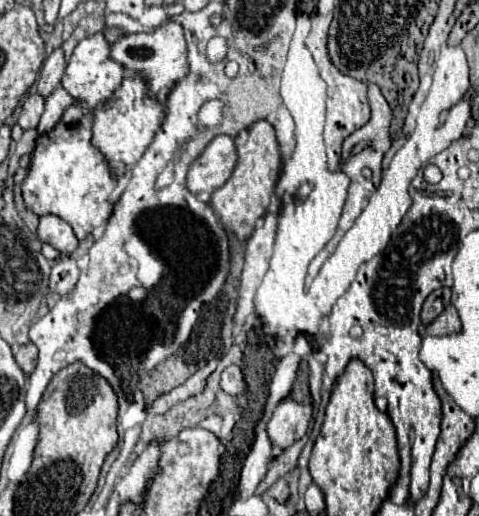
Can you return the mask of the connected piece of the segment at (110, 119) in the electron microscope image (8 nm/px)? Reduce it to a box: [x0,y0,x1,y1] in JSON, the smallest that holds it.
[92,74,166,176]

